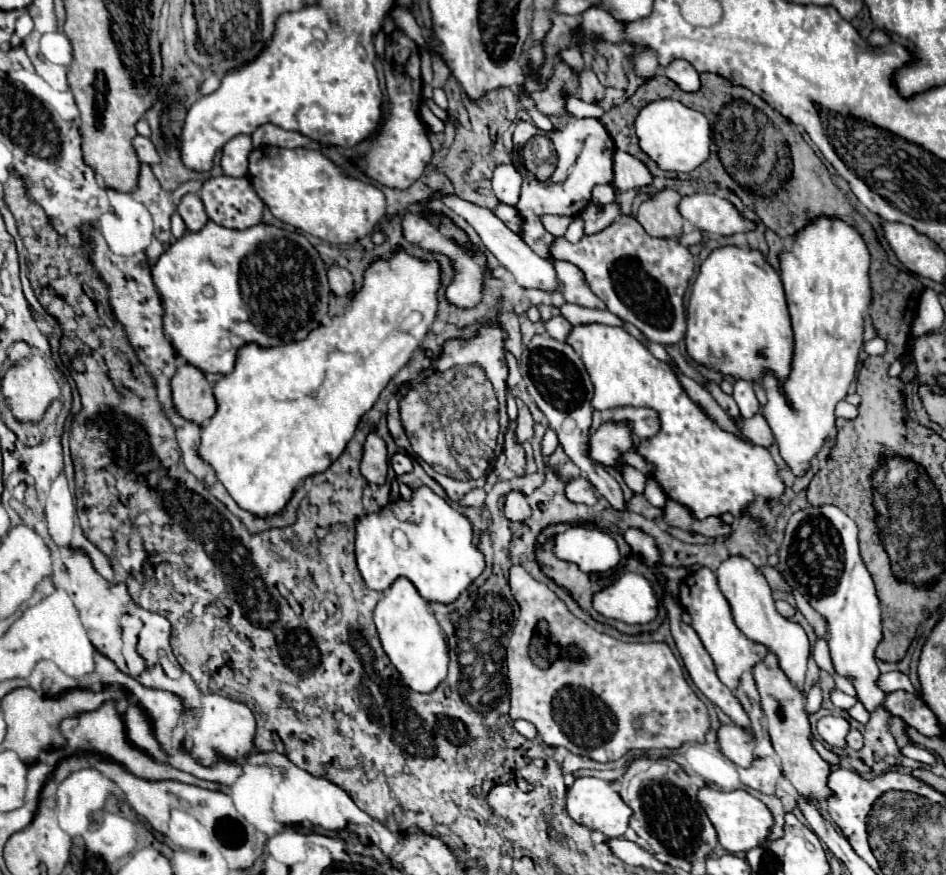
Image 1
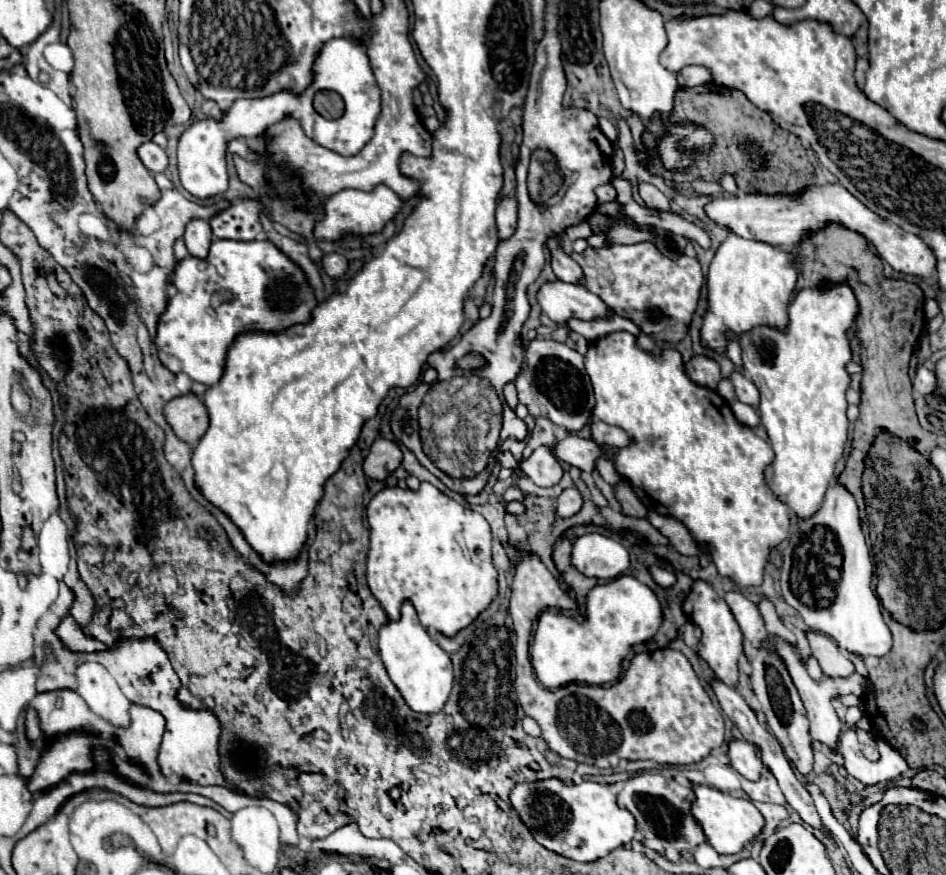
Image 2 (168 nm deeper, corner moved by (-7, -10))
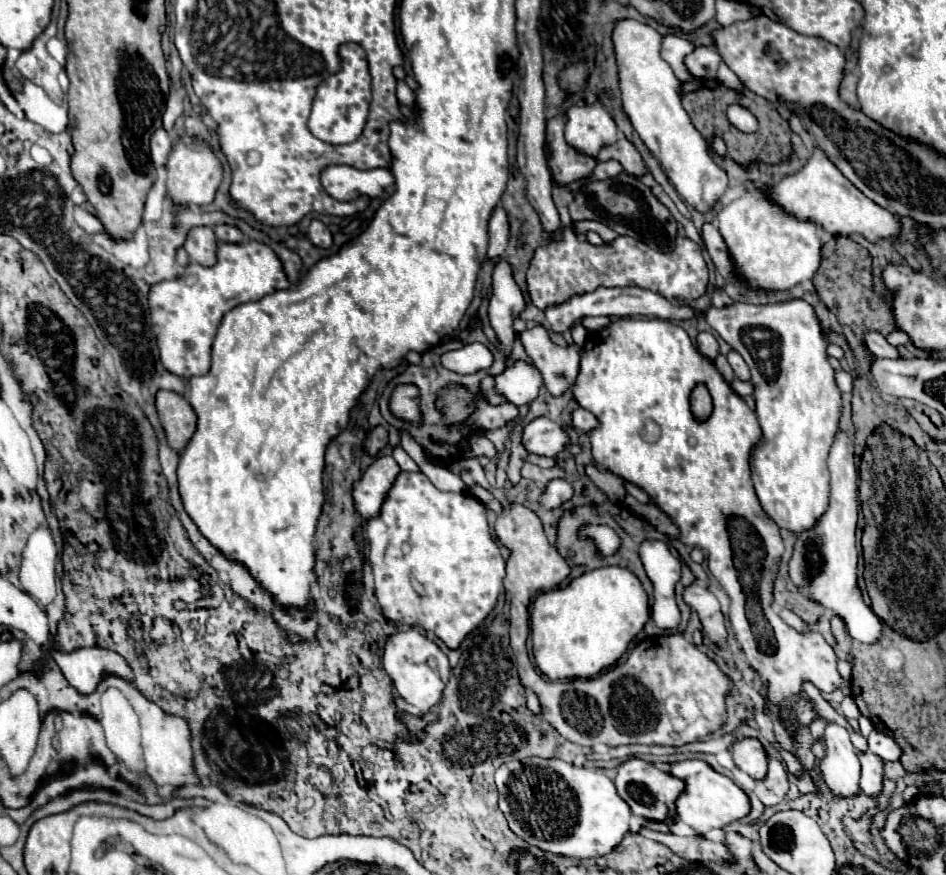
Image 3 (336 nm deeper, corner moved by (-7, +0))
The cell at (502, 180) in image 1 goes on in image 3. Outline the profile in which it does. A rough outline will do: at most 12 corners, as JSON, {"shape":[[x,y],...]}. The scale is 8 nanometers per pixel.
{"shape":[[497,206],[489,220],[489,258],[509,242],[509,216]]}

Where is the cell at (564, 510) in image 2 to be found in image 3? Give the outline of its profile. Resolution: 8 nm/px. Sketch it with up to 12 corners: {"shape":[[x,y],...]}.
{"shape":[[551,480],[541,506],[551,510],[573,498],[567,480]]}

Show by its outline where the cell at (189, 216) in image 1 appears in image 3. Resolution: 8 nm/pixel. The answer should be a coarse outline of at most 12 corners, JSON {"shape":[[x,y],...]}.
{"shape":[[213,228],[189,230],[185,250],[191,262],[213,266],[217,260],[217,238]]}

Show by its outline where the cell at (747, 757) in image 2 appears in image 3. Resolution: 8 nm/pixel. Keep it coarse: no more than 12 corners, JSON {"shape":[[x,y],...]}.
{"shape":[[757,738],[731,746],[733,762],[759,780],[767,754]]}

